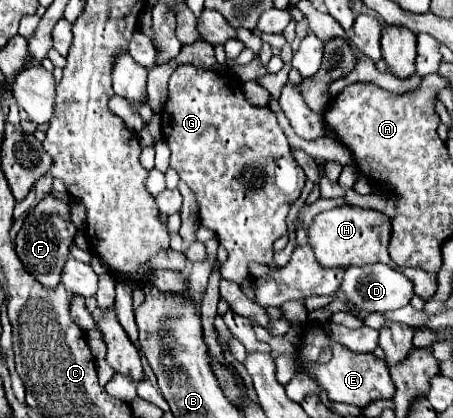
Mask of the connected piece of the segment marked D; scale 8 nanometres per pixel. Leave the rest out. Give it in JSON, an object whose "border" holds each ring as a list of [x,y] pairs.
{"border":[[[370,264],[370,266],[350,266],[346,268],[344,282],[340,288],[348,302],[358,310],[358,312],[390,312],[406,306],[410,298],[414,296],[412,282],[398,270],[392,270],[386,264]]]}

